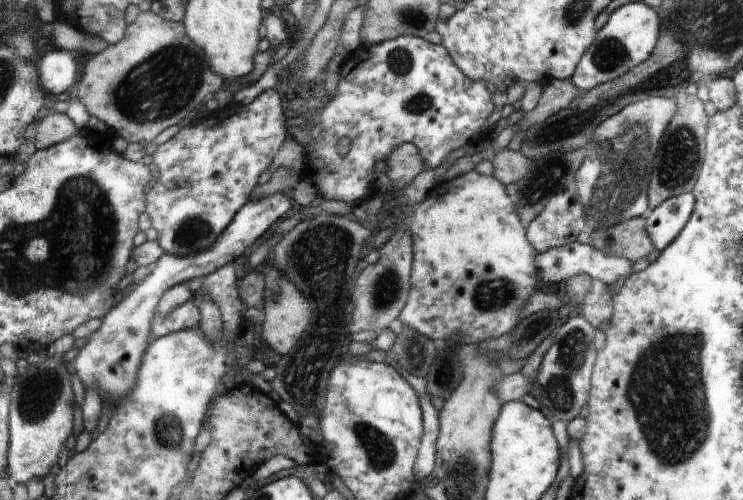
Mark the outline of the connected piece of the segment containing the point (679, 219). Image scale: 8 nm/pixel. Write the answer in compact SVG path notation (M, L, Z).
M683 193L666 199L646 215L647 229L656 250L663 251L684 228L695 205L694 193Z

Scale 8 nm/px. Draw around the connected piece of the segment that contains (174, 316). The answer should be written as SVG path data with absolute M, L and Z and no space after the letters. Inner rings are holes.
M190 299L167 315L155 315L154 337L171 335L174 331L198 329L200 322L200 308L193 299Z

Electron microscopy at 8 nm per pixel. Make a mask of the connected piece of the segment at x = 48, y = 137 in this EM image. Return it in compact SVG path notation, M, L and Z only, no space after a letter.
M49 111L34 127L32 139L37 149L45 149L79 135L79 130L67 114Z

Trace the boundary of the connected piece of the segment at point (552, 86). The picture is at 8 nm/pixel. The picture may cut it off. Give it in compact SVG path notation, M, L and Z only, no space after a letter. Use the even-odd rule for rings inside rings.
M552 79L543 84L543 91L537 107L529 113L521 112L514 117L514 120L521 125L522 130L510 142L510 148L512 150L520 148L524 131L530 125L544 122L549 116L568 107L574 99L579 99L585 92L578 88L571 79Z

